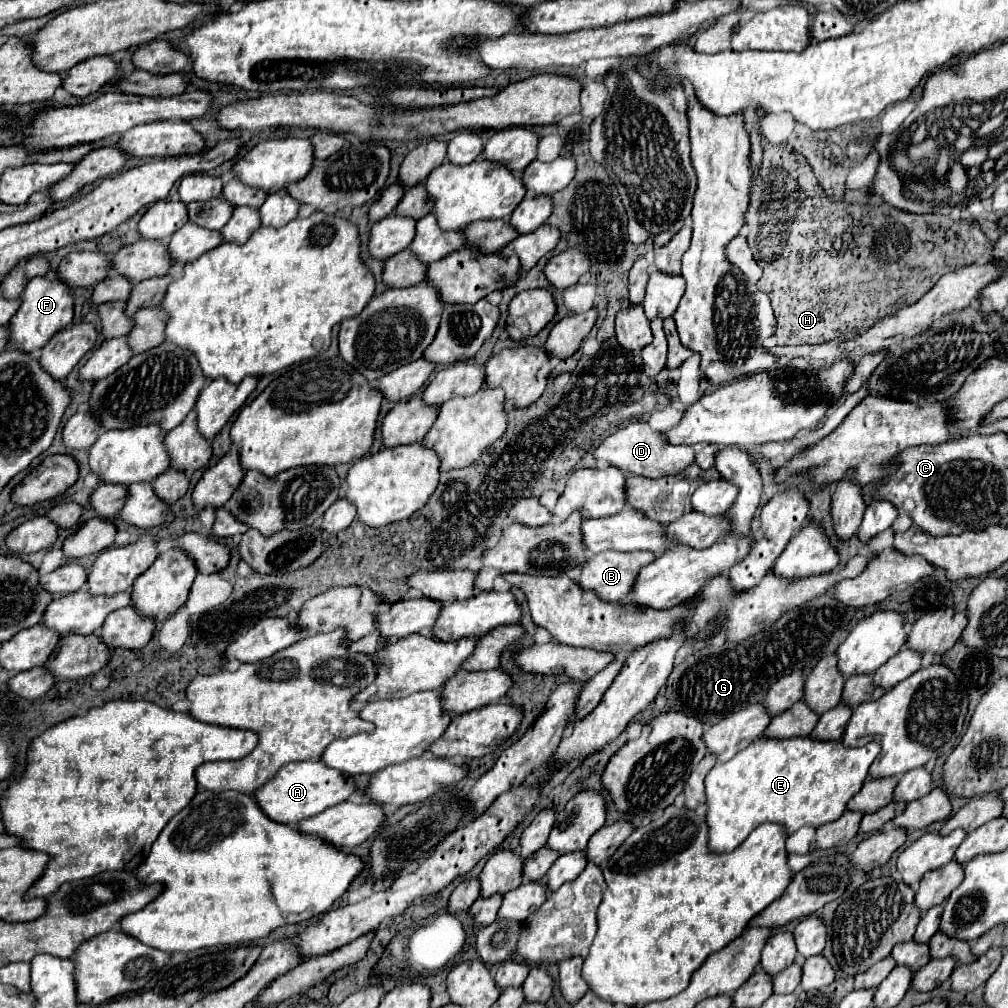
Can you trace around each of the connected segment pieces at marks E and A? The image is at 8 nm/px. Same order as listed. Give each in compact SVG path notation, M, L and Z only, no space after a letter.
M792 737L792 739L756 739L736 757L726 763L718 763L706 775L706 825L708 825L708 849L712 853L730 853L734 851L758 825L776 823L792 835L800 827L822 827L836 821L844 811L848 799L852 799L866 775L868 767L880 753L878 743L868 743L858 749L846 749L840 741L812 741L810 737Z
M300 761L282 767L272 781L268 781L254 793L254 799L272 821L298 825L302 819L314 817L326 811L328 807L346 801L354 791L356 791L354 777L342 775L338 769L328 767L324 761Z

